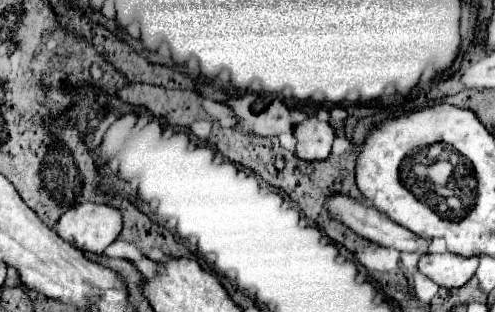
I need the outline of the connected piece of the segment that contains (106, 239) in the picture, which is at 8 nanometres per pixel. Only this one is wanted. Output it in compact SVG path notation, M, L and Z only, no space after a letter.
M80 203L68 209L58 221L58 235L90 253L104 253L120 231L120 211L104 203Z

